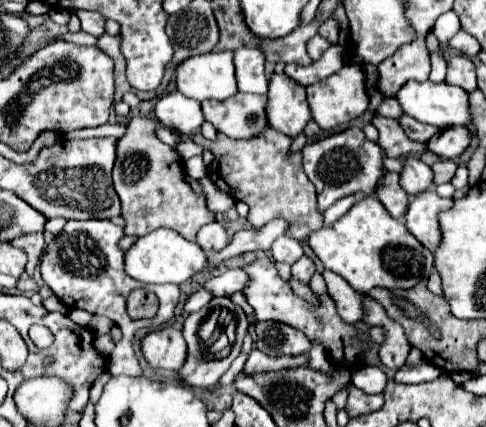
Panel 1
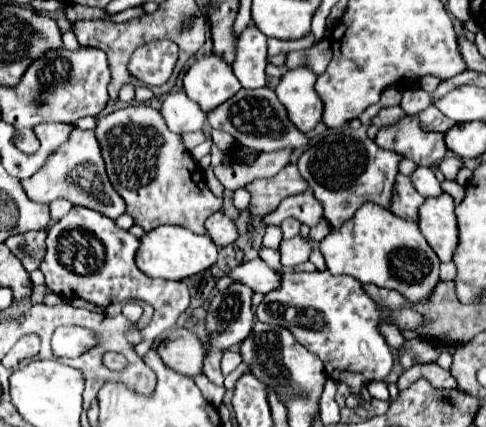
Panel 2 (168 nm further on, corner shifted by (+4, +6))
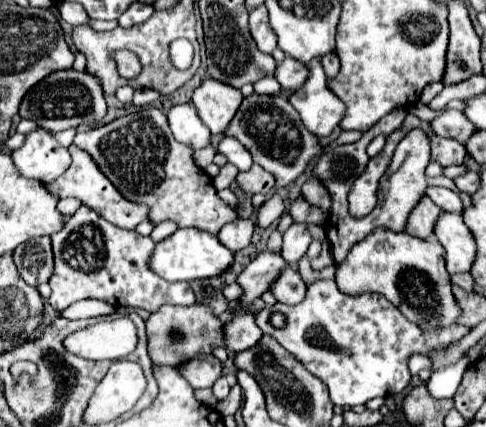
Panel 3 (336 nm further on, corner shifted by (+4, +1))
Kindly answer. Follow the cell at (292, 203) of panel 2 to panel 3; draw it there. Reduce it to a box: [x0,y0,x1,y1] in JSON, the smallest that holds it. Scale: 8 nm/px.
[300,178,330,212]

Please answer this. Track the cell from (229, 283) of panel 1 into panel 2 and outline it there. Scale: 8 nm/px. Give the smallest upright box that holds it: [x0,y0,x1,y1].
[230,259,280,293]

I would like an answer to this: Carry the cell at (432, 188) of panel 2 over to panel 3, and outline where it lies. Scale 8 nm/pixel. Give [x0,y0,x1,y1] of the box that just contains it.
[426,186,462,212]

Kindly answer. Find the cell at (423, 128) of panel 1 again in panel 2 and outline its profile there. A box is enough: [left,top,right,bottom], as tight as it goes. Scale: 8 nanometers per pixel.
[418,107,456,133]

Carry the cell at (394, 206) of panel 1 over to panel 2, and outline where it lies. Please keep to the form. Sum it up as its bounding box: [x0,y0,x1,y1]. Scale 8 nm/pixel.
[390,175,426,221]

